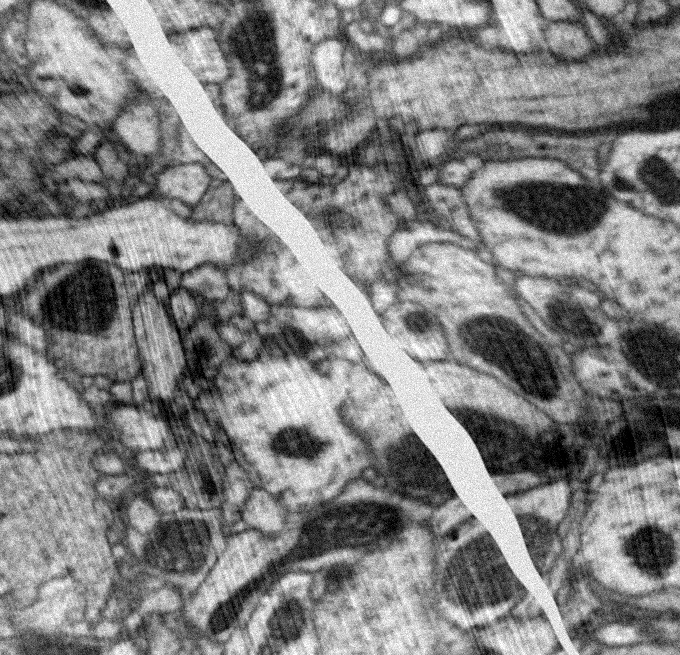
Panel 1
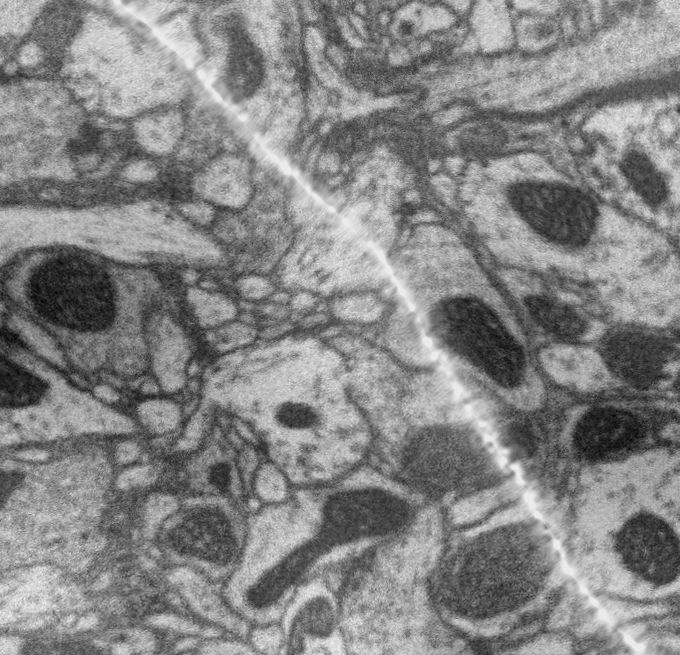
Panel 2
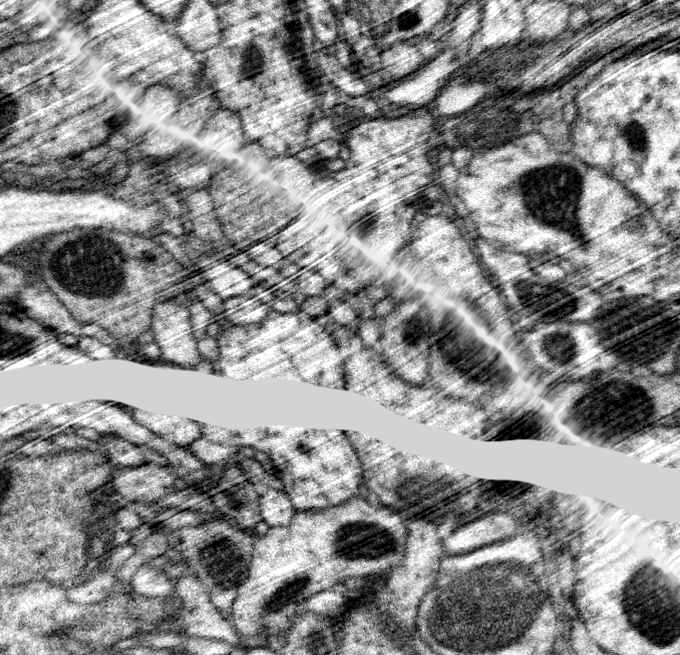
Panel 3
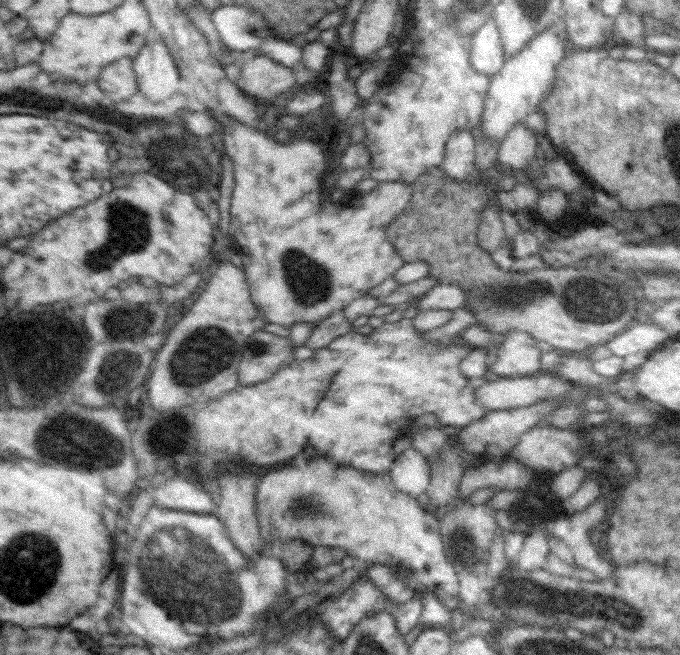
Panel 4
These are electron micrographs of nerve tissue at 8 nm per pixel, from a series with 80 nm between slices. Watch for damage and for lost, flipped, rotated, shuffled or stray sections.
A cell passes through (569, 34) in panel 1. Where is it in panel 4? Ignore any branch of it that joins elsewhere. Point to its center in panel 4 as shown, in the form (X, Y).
(117, 84)

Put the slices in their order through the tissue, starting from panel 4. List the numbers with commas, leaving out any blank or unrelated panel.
4, 3, 2, 1

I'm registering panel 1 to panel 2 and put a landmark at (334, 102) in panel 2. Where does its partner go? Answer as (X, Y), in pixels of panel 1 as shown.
(340, 109)

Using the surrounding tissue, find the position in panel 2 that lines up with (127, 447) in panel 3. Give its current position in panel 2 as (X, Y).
(131, 445)

